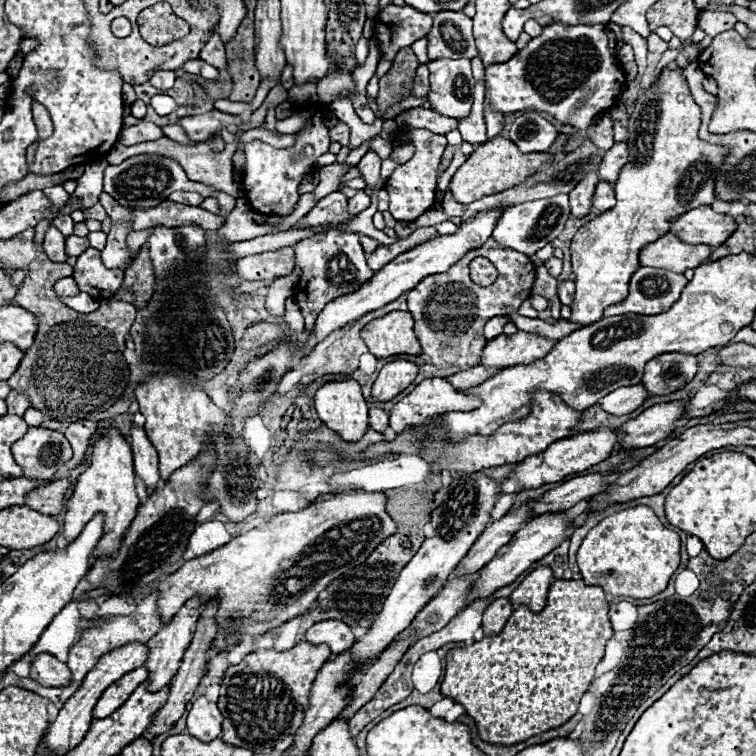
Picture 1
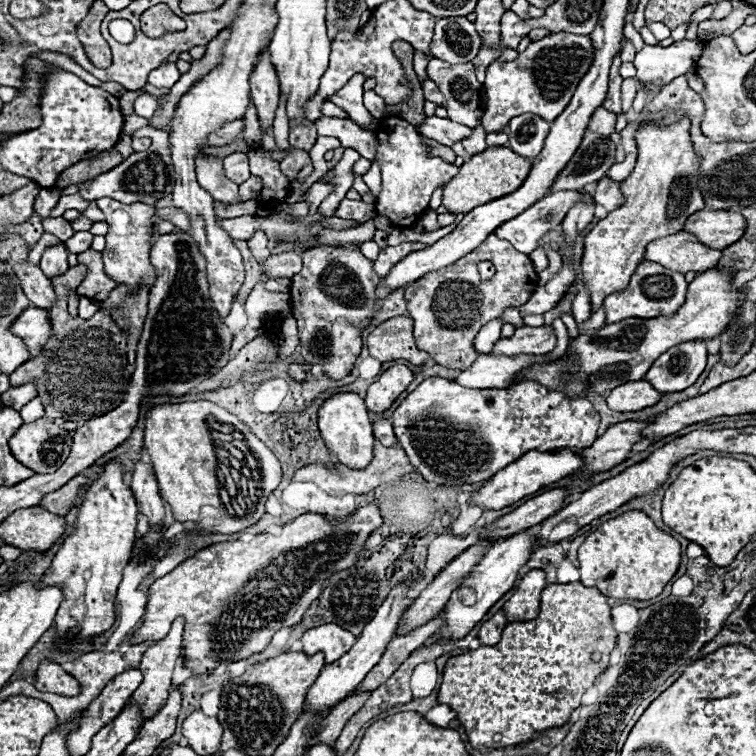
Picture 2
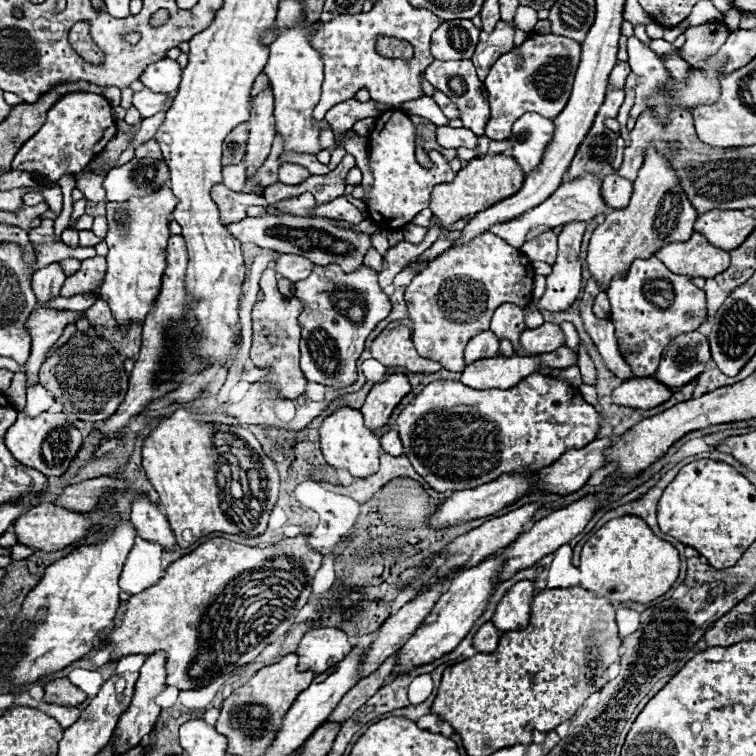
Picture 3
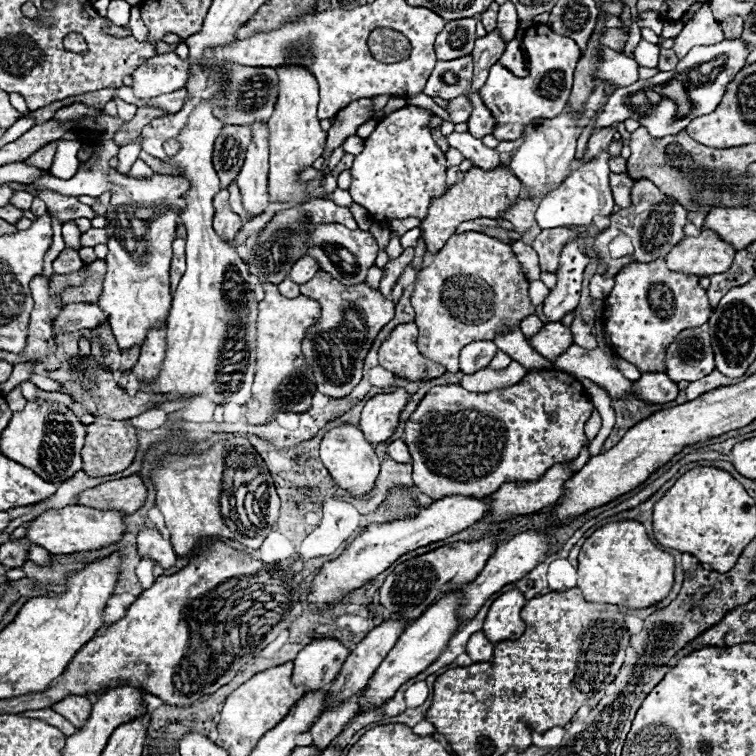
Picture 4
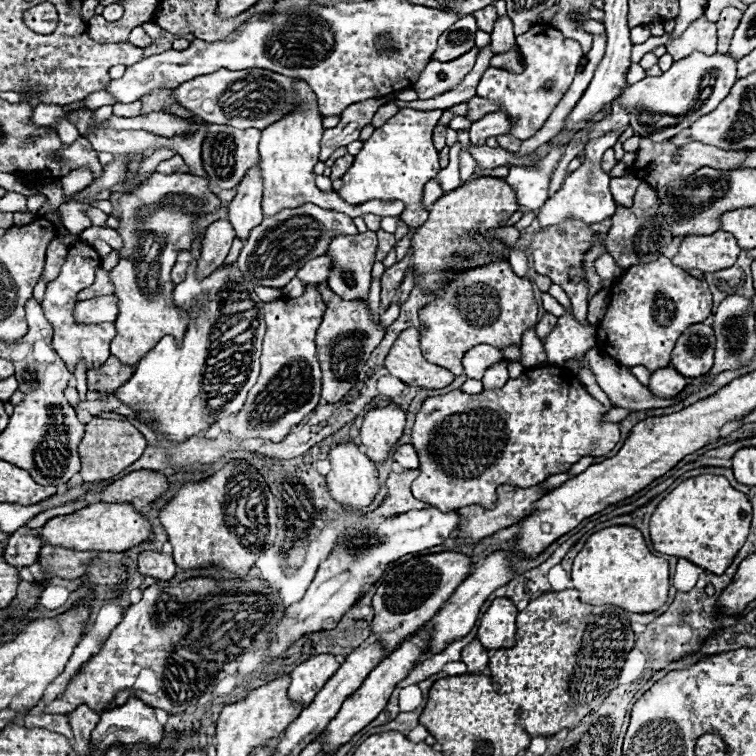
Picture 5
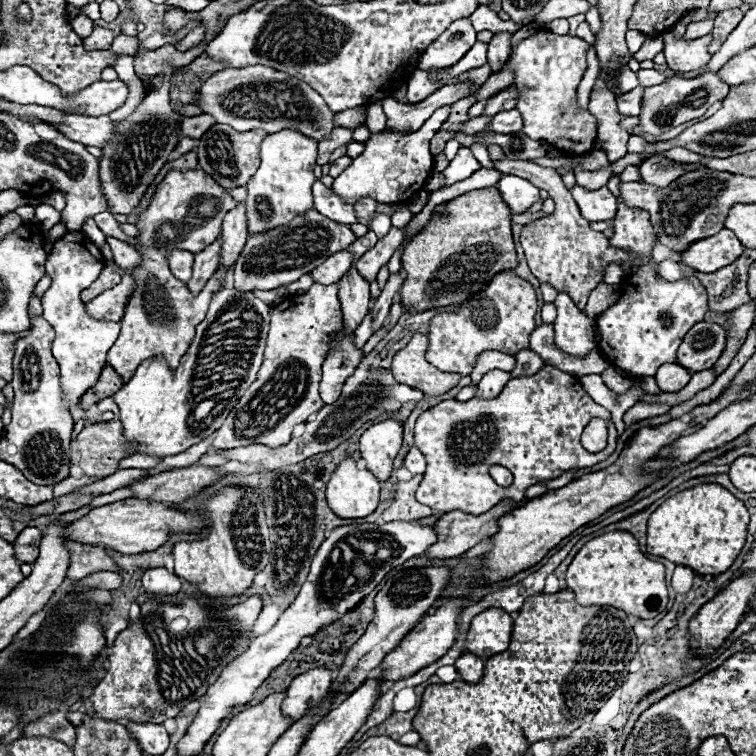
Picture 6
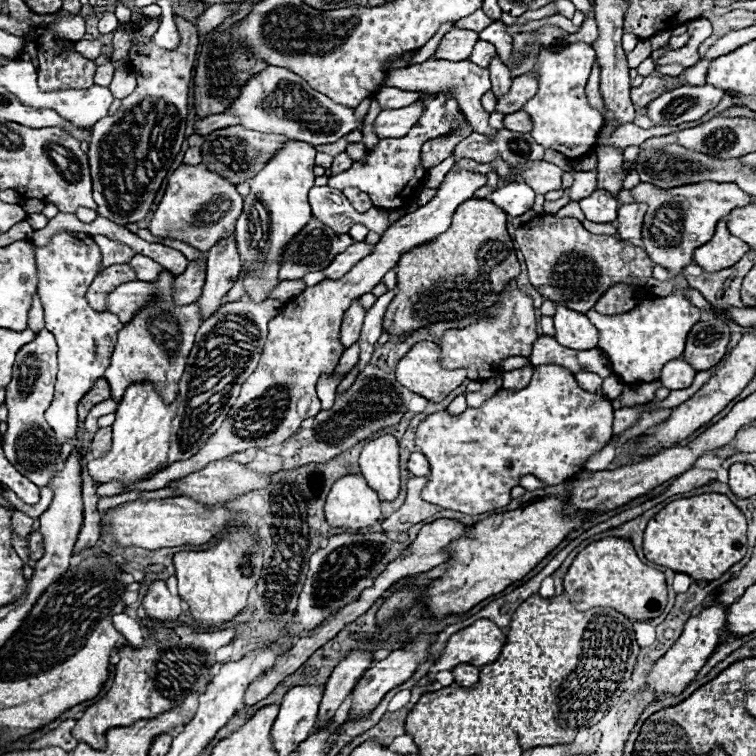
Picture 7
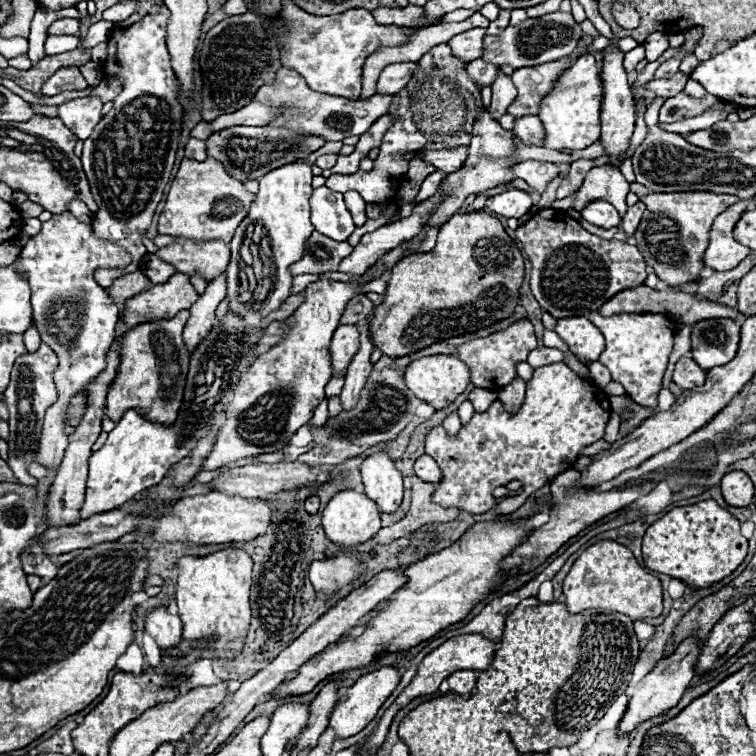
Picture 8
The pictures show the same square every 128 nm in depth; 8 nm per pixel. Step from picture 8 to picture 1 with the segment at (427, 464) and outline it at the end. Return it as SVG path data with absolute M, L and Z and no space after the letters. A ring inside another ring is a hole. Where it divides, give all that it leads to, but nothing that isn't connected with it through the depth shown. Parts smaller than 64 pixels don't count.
M370 410L370 428L374 428L376 432L382 432L388 428L388 414L384 410Z

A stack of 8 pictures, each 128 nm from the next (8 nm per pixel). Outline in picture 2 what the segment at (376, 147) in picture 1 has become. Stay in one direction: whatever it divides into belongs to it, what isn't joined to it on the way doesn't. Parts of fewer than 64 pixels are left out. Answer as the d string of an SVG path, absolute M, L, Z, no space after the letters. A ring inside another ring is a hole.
M326 116L316 120L316 128L318 128L320 136L338 138L342 148L354 148L354 150L360 152L362 158L374 160L376 146L378 146L378 140L376 140L374 132L368 132L368 130L360 128L358 124L354 124L348 118L338 120L338 118L326 118Z

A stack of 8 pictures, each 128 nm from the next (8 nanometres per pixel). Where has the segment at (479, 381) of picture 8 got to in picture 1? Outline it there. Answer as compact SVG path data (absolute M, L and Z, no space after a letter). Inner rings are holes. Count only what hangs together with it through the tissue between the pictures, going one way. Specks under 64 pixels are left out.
M488 238L488 242L468 252L464 258L460 258L450 270L442 274L426 276L420 284L416 284L408 292L408 310L414 316L414 334L422 344L422 352L432 358L432 364L436 368L450 368L458 366L472 368L480 364L482 348L486 346L482 328L484 324L494 316L510 316L520 308L520 304L532 294L536 278L536 266L530 262L528 256L522 256L520 252L514 252L512 248L502 248L494 238ZM484 256L498 268L498 280L492 286L478 286L470 280L470 260Z

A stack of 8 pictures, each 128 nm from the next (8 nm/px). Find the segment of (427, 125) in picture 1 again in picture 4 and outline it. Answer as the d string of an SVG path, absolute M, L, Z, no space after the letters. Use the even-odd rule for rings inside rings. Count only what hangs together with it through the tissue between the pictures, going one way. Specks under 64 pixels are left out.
M452 132L450 136L446 136L446 140L452 148L460 150L466 160L470 160L474 166L478 166L482 170L494 170L500 166L500 154L494 148L484 146L482 140L470 136L468 132L464 132L464 134Z

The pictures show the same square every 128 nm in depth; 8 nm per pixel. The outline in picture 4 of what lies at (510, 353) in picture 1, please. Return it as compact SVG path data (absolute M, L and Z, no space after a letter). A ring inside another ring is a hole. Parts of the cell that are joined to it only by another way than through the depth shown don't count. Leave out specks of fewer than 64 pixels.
M550 322L550 324L544 324L536 336L532 336L530 344L540 356L552 362L562 352L566 352L566 348L574 344L574 340L568 326L564 326L562 322Z

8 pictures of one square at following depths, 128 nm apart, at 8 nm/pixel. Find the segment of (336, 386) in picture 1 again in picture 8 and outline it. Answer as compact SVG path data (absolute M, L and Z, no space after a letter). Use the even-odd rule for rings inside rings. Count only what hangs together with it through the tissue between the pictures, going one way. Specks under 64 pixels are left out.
M344 490L324 508L322 528L330 542L342 550L354 550L358 544L374 538L380 528L380 512L362 492Z

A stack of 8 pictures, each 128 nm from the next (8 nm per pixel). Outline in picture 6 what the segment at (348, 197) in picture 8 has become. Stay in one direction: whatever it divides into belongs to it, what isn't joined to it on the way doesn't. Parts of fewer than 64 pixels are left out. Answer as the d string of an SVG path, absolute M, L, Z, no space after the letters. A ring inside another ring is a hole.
M362 198L362 200L358 200L358 202L354 204L354 208L356 208L356 216L358 216L358 220L360 220L362 224L368 224L370 218L374 216L374 212L376 212L376 200Z

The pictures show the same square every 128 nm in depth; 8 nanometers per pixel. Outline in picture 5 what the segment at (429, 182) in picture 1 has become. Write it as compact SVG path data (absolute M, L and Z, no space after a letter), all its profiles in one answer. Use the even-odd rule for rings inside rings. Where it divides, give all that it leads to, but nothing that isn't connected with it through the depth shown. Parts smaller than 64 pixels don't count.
M402 108L396 116L392 116L384 126L376 128L374 134L364 142L364 148L354 158L354 164L342 176L342 188L338 194L348 204L364 204L368 200L402 200L406 210L402 212L402 220L408 226L418 228L428 218L428 210L422 208L422 192L424 184L432 180L438 172L438 152L432 144L432 130L438 124L442 110L420 112L414 108Z

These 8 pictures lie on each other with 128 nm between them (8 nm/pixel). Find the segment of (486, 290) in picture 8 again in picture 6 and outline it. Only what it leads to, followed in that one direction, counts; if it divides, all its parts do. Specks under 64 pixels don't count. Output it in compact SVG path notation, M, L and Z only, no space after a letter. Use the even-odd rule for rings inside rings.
M496 186L472 190L448 204L448 220L446 222L430 222L420 234L416 234L402 252L402 270L406 272L404 286L400 290L400 304L404 312L420 312L432 310L438 306L458 306L464 304L470 296L486 288L486 284L498 274L506 270L514 270L518 266L514 240L510 232L510 208L502 202Z

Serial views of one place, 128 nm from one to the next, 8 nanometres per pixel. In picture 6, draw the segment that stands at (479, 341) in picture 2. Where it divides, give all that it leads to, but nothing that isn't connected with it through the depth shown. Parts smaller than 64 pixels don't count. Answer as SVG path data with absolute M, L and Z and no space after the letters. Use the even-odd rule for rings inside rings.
M488 350L488 352L482 352L476 366L474 366L474 372L470 374L472 382L480 382L480 378L490 372L490 370L504 370L504 372L512 372L516 360L514 356L510 354L504 354L504 352L496 352L496 350Z

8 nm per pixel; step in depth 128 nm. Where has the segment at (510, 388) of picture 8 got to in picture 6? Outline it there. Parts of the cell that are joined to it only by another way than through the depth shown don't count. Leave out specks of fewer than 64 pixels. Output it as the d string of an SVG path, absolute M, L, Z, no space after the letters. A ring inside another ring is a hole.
M522 350L516 354L516 368L510 372L512 378L514 376L530 376L534 372L538 372L538 368L542 368L544 362L538 354L534 354L532 350Z

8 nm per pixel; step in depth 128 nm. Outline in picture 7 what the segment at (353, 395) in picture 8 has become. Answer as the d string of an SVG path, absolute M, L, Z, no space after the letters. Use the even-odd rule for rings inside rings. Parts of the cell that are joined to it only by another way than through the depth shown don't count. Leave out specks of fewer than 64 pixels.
M394 290L382 294L376 304L366 312L364 318L364 326L362 326L362 334L360 334L360 360L358 360L358 370L366 368L366 364L370 362L370 356L374 352L374 346L382 334L382 316L386 312L386 306L392 302L394 298Z

